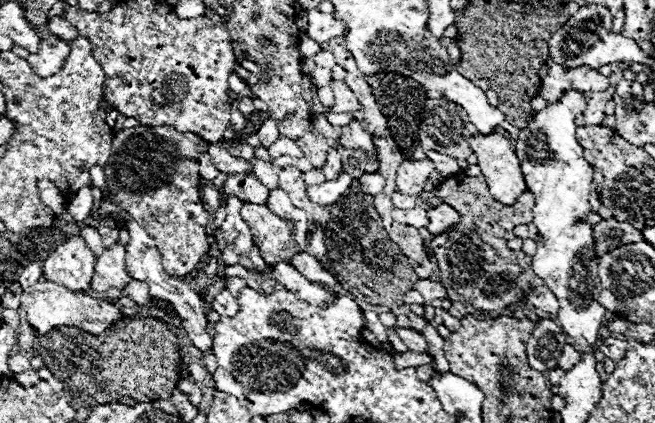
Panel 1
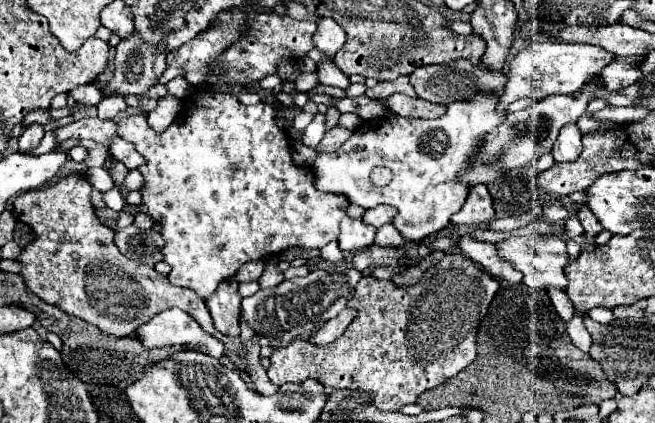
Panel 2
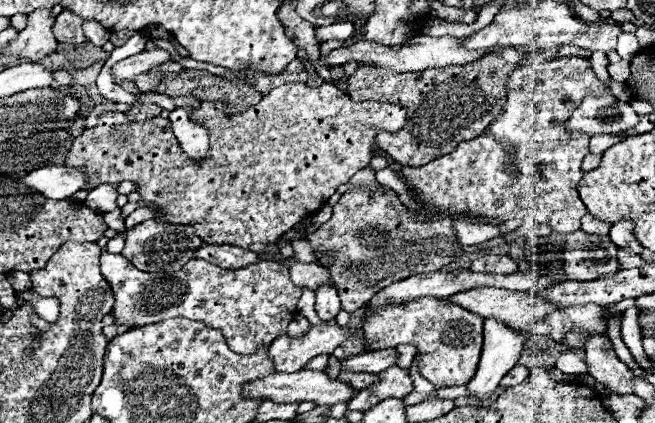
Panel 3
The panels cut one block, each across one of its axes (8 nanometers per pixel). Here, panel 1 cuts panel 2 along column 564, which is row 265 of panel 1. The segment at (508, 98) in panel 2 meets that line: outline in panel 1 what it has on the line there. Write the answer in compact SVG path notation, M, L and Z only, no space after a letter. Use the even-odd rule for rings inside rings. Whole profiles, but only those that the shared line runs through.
M64 212L60 220L60 230L66 232L68 240L44 260L44 278L54 280L56 284L62 284L70 290L86 292L90 290L96 258L80 238L78 228L74 226L74 218Z

